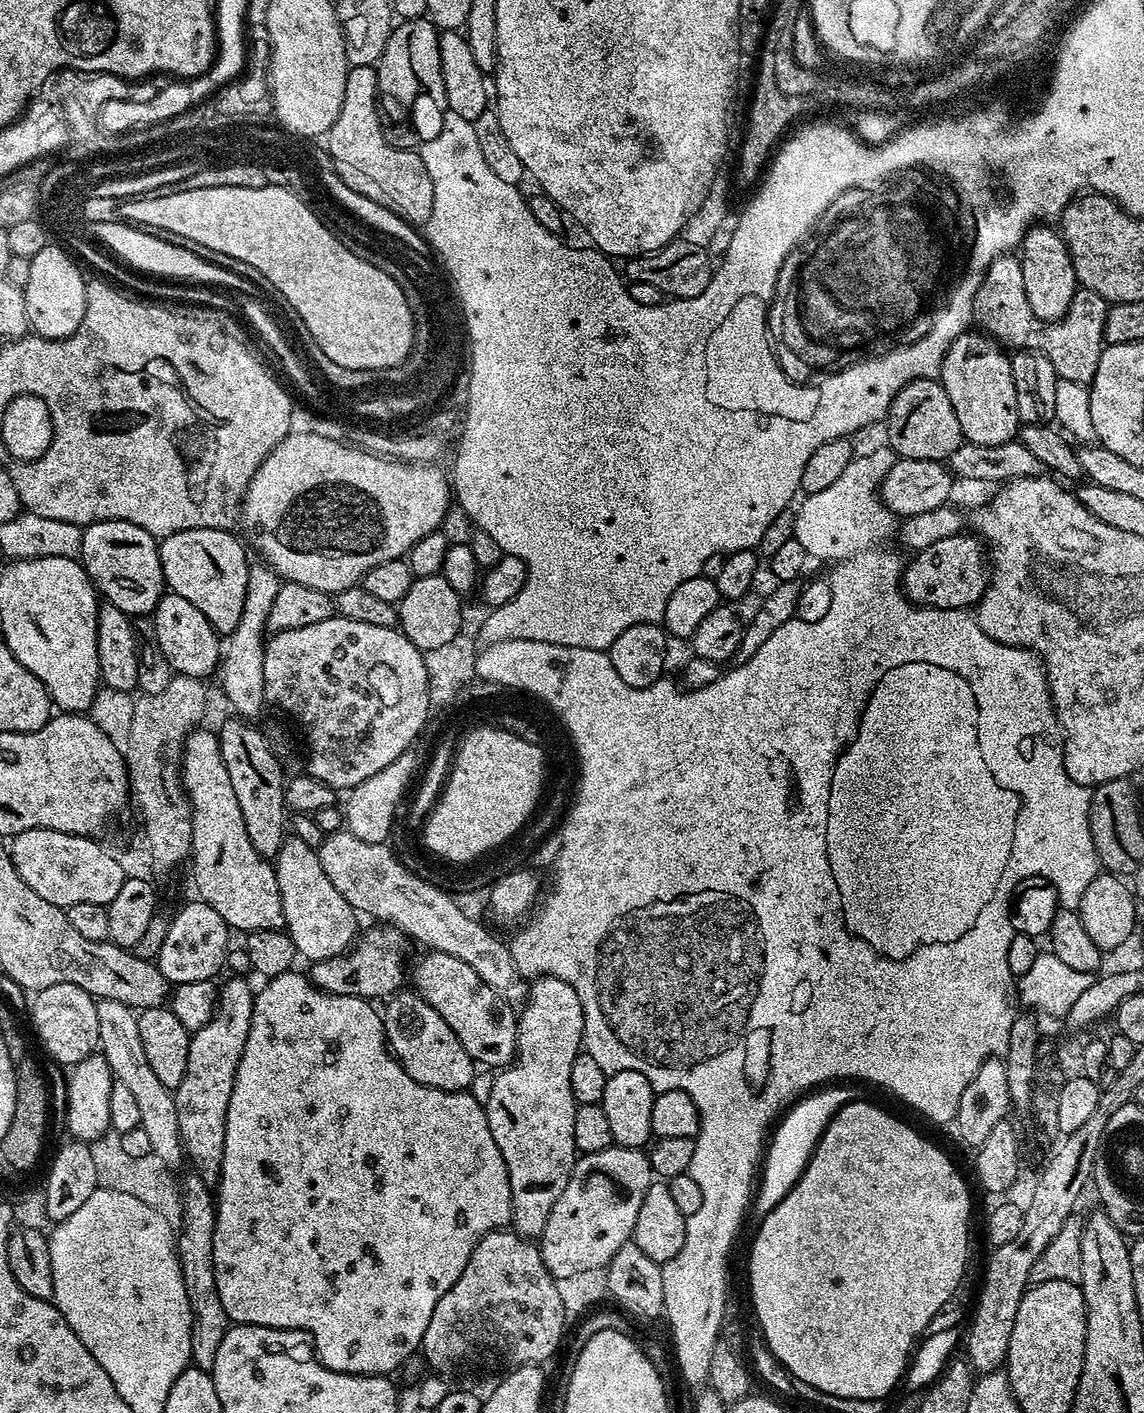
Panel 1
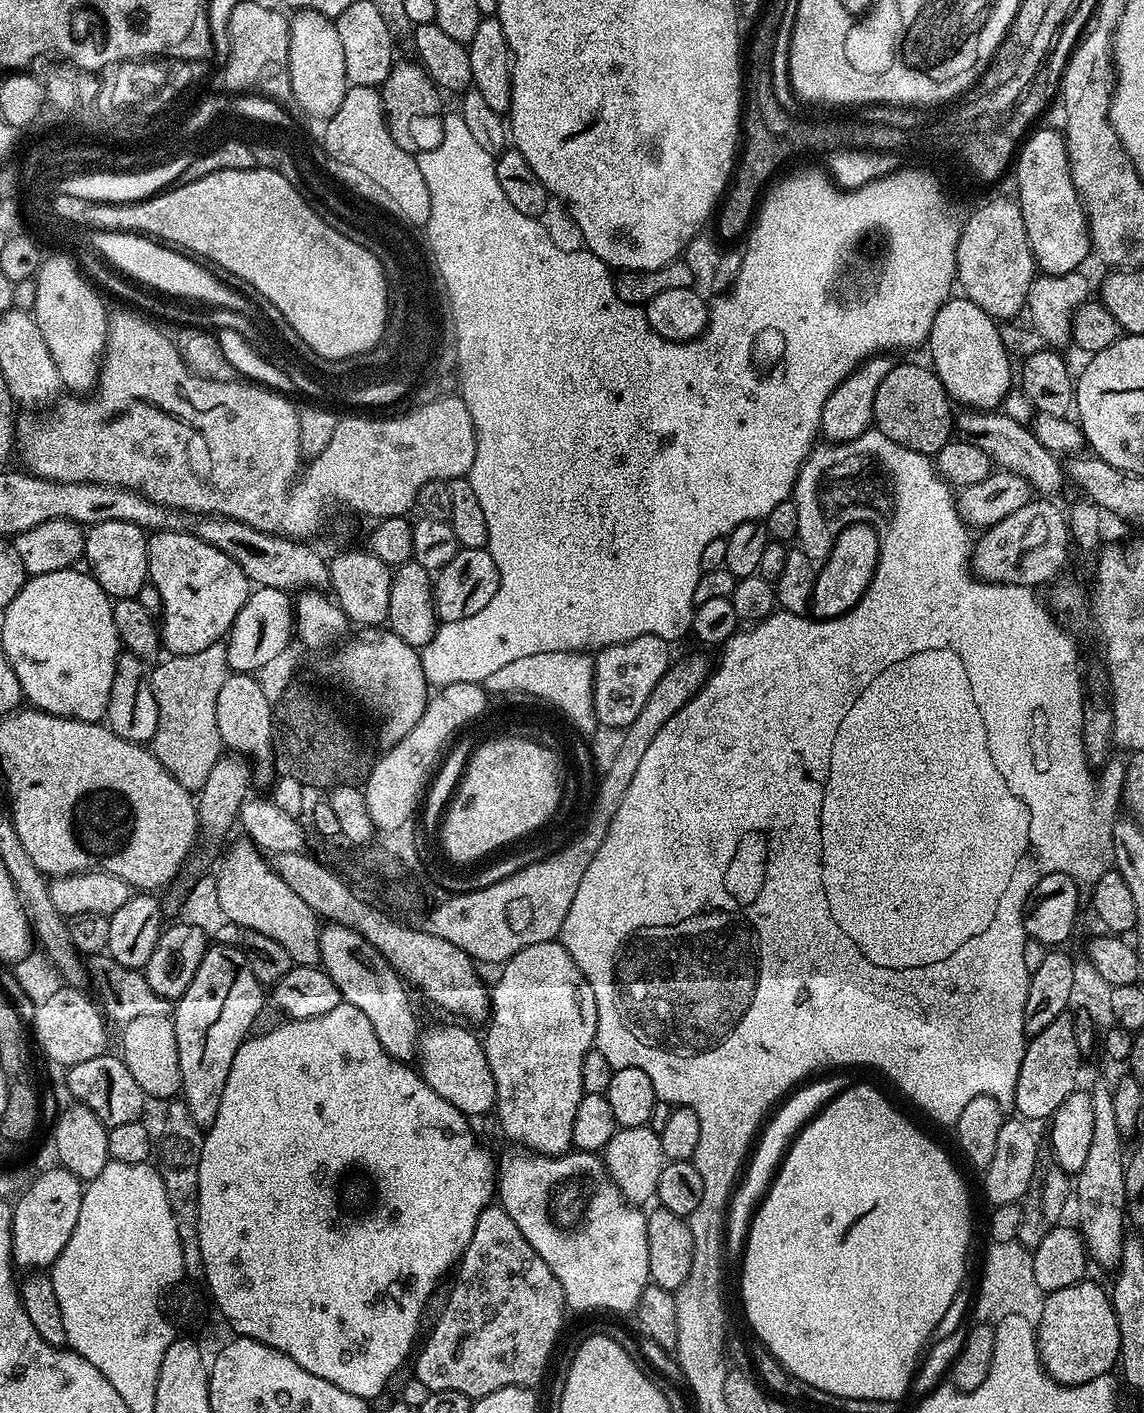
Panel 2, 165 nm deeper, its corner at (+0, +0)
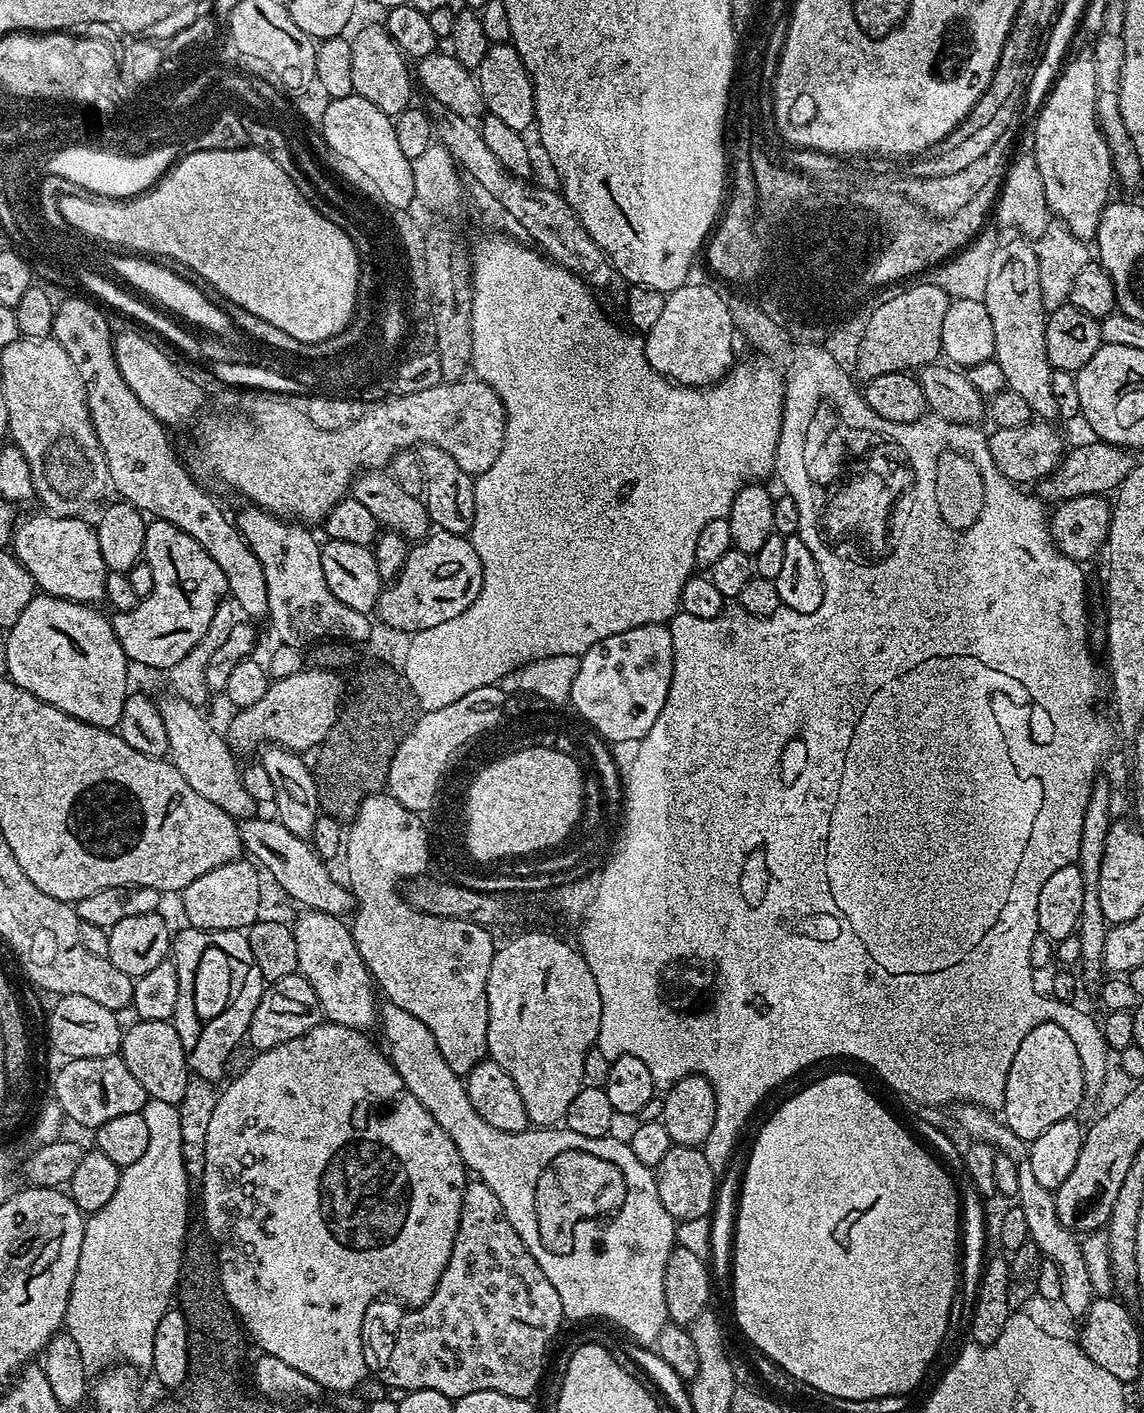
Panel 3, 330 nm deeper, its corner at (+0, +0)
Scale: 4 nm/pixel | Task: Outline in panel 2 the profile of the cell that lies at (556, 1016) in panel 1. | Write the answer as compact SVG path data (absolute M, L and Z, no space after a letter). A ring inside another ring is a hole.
M555 939L538 942L537 945L526 946L525 949L518 950L513 957L505 961L499 969L500 977L490 988L492 1006L490 1015L486 1021L488 1033L483 1033L482 1043L486 1062L490 1062L490 1074L494 1074L494 1086L496 1087L496 1106L494 1116L500 1119L500 1128L513 1140L513 1145L530 1152L539 1152L541 1156L563 1156L565 1152L572 1148L572 1135L574 1134L574 1113L578 1111L578 1102L584 1096L585 1091L582 1086L582 1058L593 1051L596 1042L596 1023L598 1022L598 1006L594 1002L594 990L590 982L578 970L574 958L564 949L564 945Z

